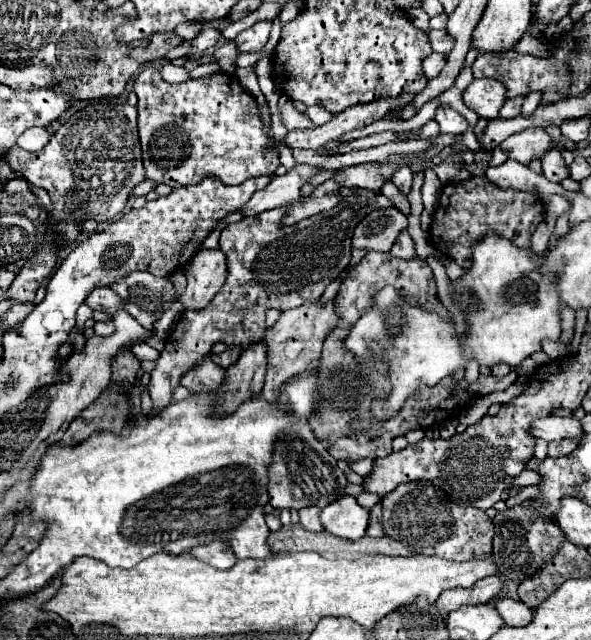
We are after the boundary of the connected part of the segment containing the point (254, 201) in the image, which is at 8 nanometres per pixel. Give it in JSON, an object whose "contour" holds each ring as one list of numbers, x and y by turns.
{"contour":[[296,165,294,171,282,175,282,177,274,177,266,189,256,191,252,195,252,199,246,203,246,207,240,207,238,211,244,217,254,217,262,211,270,211,282,205,288,205,292,201,300,199,300,187,304,183,310,181,310,177,314,175,316,167,310,165]]}

